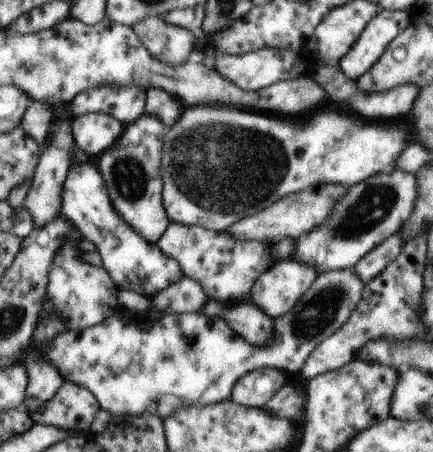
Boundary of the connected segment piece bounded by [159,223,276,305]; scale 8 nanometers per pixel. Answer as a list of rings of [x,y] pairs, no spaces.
[[[171,223],[159,243],[162,252],[180,264],[186,277],[203,286],[208,298],[223,305],[248,299],[255,280],[276,264],[271,257],[271,244],[274,242],[237,241],[225,230],[214,231],[180,223]]]

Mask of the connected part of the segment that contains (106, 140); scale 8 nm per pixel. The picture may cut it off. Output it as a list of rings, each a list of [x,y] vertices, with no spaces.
[[[88,113],[71,120],[74,144],[78,144],[84,152],[90,152],[90,156],[100,156],[116,144],[125,128],[124,123],[108,113]]]

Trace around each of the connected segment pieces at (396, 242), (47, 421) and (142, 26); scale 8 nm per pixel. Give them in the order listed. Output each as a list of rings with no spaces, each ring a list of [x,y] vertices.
[[[398,232],[394,233],[394,236],[390,236],[382,244],[374,247],[353,266],[355,275],[366,284],[374,276],[378,276],[386,268],[386,264],[397,260],[402,244],[404,244],[404,240],[398,236]]]
[[[70,381],[63,382],[64,388],[60,388],[60,394],[56,394],[41,409],[42,412],[32,414],[32,420],[41,425],[70,431],[74,435],[89,434],[90,424],[100,410],[99,402],[83,386]]]
[[[163,17],[142,19],[132,28],[152,56],[171,65],[186,62],[194,52],[196,35],[187,28],[167,23]]]

